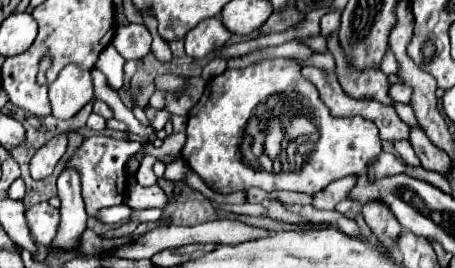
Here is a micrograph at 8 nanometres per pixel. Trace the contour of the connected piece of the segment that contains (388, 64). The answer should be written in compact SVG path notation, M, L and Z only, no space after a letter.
M387 51L387 57L385 57L383 63L381 63L381 71L383 71L385 75L397 75L399 67L397 67L397 59L395 59L395 55L393 55L391 51Z

